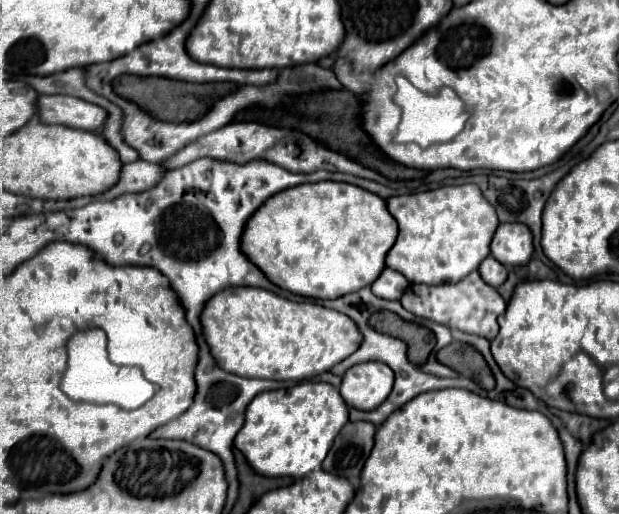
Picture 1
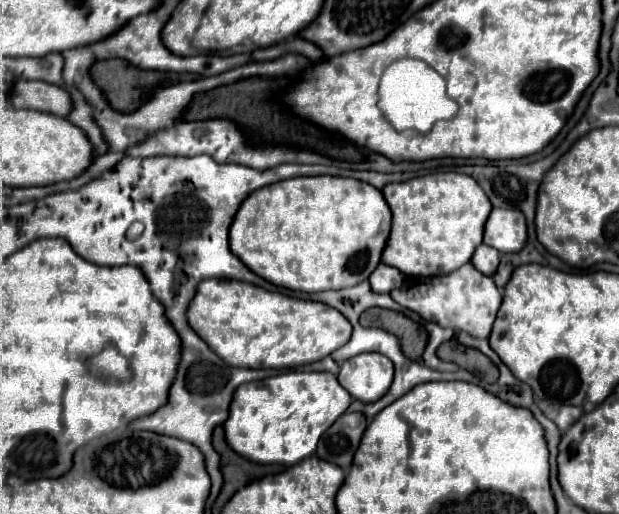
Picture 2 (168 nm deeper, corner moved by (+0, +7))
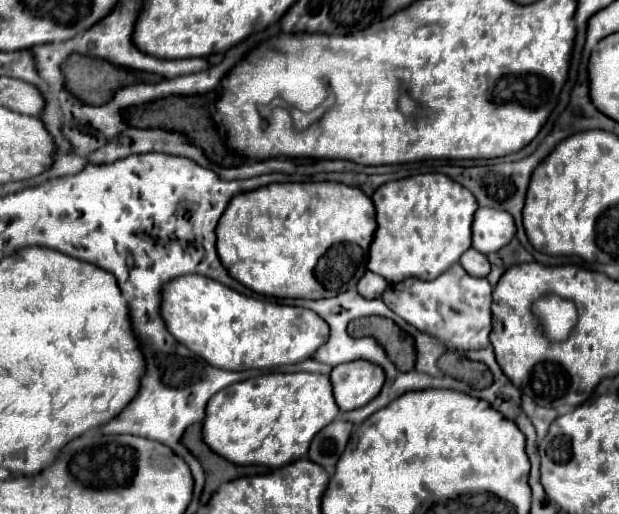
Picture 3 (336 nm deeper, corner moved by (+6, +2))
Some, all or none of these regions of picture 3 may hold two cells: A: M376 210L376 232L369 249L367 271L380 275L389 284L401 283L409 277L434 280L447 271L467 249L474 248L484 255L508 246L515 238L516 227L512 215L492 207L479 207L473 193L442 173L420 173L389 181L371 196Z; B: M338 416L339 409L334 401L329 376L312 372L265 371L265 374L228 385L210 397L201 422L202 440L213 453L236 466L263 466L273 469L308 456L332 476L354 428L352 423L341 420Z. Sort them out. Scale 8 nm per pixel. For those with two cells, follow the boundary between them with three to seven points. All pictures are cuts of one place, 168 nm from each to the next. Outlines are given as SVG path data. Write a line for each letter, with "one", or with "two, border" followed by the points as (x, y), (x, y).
A: two, border (478, 206), (473, 213), (471, 222), (471, 247)
B: two, border (337, 417), (324, 426), (311, 439), (306, 451), (307, 455)

